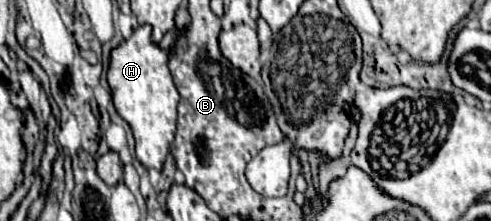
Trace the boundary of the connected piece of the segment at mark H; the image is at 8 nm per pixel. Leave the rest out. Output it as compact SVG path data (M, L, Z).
M141 25L133 35L111 51L107 81L117 113L129 123L135 137L135 157L145 169L163 169L169 145L175 139L179 91L167 69L167 53L151 43L151 27Z

